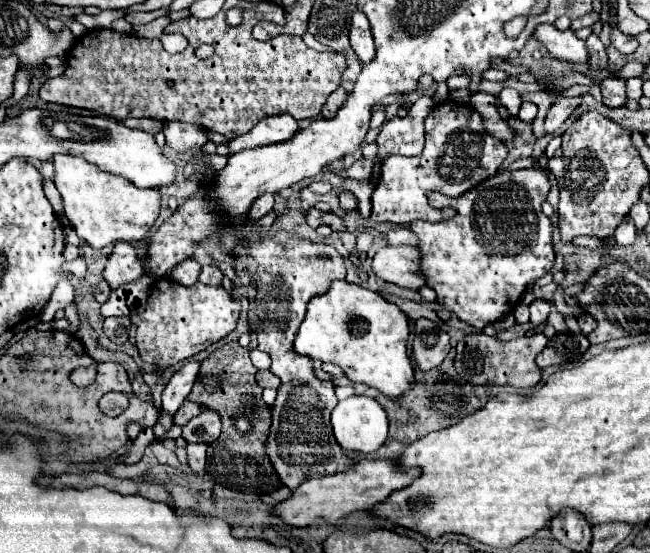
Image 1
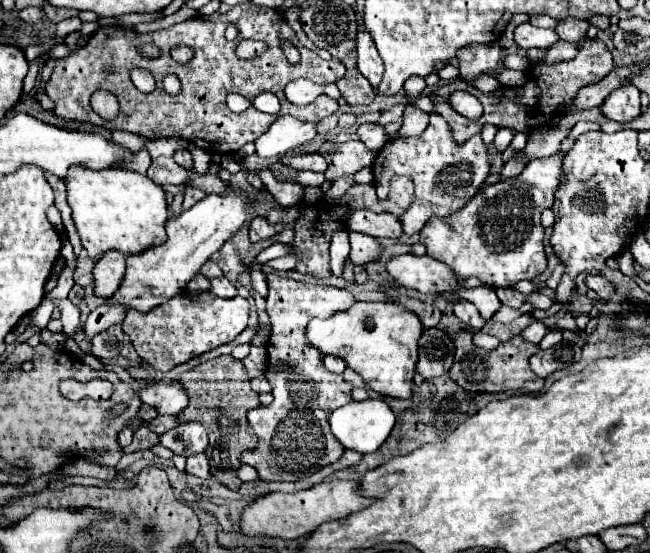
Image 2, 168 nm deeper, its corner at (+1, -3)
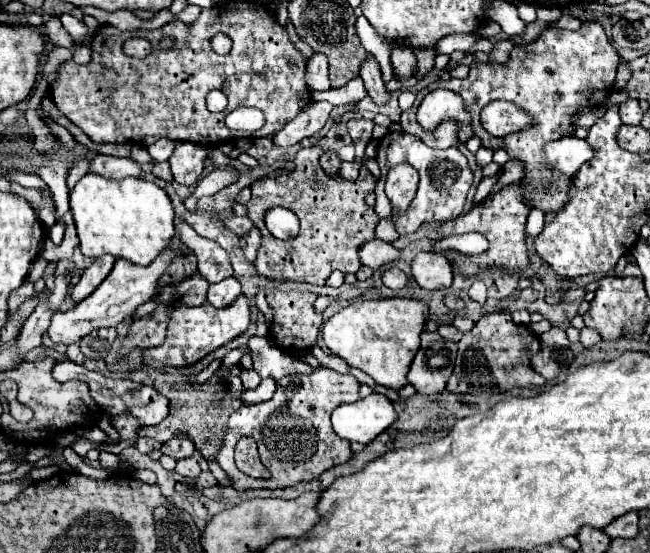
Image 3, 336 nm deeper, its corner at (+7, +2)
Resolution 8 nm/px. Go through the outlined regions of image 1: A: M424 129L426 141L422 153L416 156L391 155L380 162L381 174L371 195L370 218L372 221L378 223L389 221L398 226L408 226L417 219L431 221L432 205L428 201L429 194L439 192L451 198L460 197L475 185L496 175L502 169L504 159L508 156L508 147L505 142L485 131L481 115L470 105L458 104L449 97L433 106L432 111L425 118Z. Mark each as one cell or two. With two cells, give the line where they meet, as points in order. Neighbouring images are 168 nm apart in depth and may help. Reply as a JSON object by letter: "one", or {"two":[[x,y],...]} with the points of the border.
{"A":"one"}

